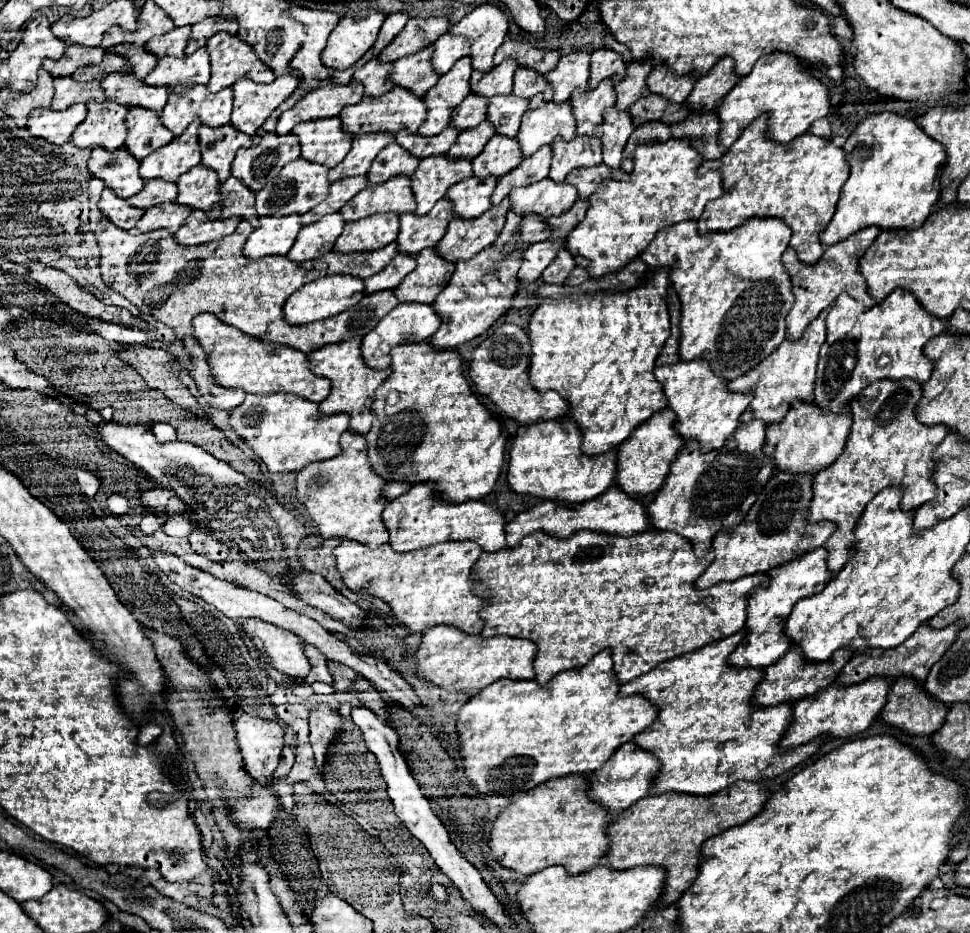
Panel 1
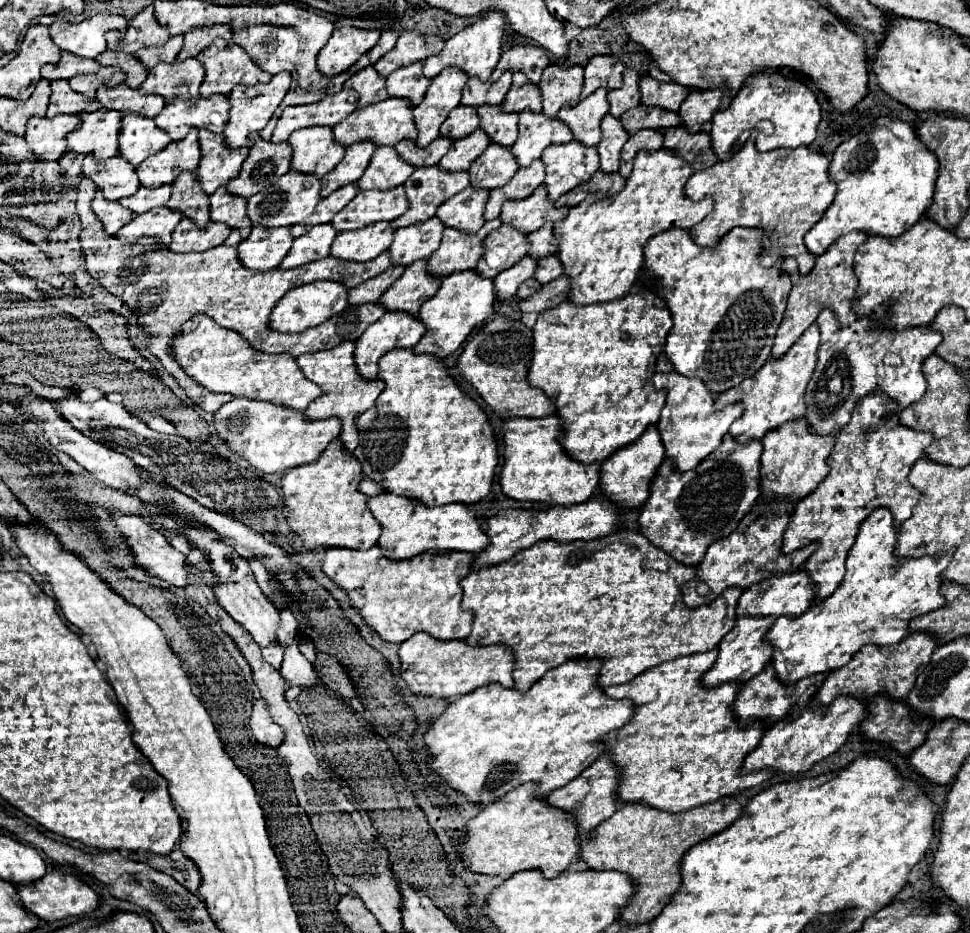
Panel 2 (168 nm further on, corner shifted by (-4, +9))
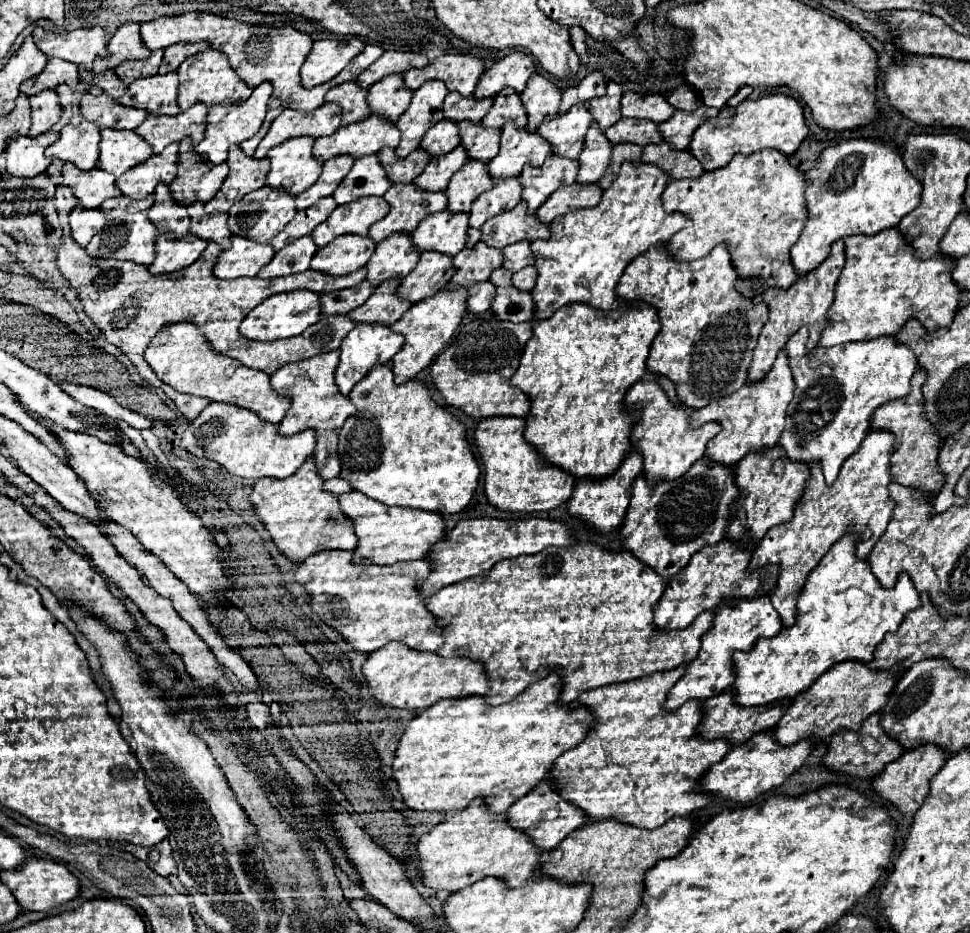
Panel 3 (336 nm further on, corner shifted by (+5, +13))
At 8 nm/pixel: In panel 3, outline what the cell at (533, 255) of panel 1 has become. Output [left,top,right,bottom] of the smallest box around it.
[467,281,495,315]

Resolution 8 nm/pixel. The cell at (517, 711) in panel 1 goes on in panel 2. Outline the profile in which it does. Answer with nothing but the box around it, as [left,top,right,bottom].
[426,657,634,805]

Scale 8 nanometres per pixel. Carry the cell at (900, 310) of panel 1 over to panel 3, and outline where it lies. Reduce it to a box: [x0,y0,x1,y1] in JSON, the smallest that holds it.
[779,327,917,485]

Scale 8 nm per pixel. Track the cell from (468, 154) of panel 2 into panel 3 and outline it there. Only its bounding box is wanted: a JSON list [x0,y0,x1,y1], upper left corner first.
[413,147,467,191]

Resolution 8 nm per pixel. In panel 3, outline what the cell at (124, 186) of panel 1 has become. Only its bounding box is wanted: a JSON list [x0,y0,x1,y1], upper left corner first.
[61,163,119,209]

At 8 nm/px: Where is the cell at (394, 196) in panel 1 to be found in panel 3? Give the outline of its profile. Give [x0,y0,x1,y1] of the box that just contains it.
[311,199,387,247]

